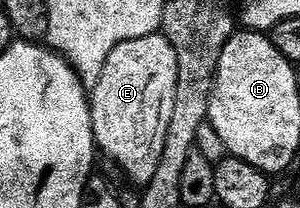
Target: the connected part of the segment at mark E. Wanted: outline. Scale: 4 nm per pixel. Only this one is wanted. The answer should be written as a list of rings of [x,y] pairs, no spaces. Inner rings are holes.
[[[159,32],[152,36],[140,36],[140,40],[128,40],[112,48],[112,56],[100,72],[100,80],[89,95],[90,115],[94,129],[94,141],[114,162],[122,165],[122,170],[134,182],[145,184],[152,180],[160,156],[164,156],[164,140],[168,136],[168,124],[172,124],[172,112],[176,108],[176,88],[178,87],[178,57],[176,48]]]

